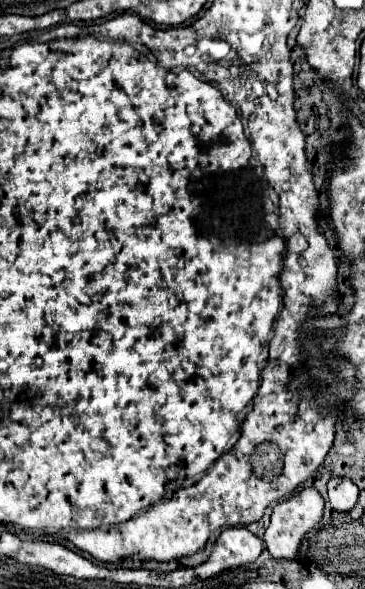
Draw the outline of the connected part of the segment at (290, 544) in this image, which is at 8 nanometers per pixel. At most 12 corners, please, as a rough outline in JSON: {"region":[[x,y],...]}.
{"region":[[302,488],[276,504],[264,542],[274,558],[294,558],[320,522],[324,498]]}

